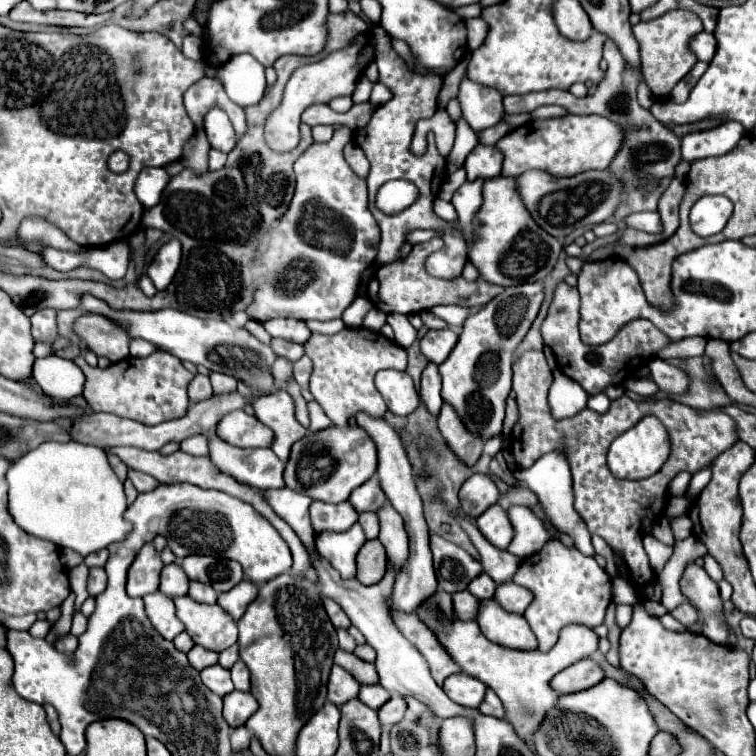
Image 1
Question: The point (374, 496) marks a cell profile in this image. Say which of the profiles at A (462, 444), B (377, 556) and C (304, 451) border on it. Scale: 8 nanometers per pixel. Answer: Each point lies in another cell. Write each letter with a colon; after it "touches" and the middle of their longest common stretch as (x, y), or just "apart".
A: apart
B: apart
C: touches (359, 486)

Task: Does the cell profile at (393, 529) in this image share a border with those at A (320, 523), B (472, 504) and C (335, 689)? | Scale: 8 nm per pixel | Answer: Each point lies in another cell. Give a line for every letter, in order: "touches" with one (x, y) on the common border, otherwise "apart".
A: apart
B: apart
C: apart

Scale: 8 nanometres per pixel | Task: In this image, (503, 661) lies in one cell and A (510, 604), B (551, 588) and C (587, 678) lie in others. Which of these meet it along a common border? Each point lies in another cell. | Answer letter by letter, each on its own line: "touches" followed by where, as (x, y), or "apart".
A: apart
B: touches (560, 633)
C: touches (562, 670)

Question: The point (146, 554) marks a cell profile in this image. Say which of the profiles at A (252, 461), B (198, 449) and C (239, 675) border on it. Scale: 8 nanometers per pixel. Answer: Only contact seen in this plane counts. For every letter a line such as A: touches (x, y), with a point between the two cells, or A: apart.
A: apart
B: apart
C: apart

